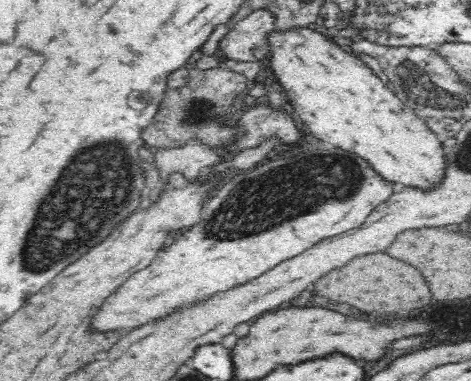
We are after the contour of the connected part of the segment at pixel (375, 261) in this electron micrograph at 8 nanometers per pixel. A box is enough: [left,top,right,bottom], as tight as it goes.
[315,253,433,313]

